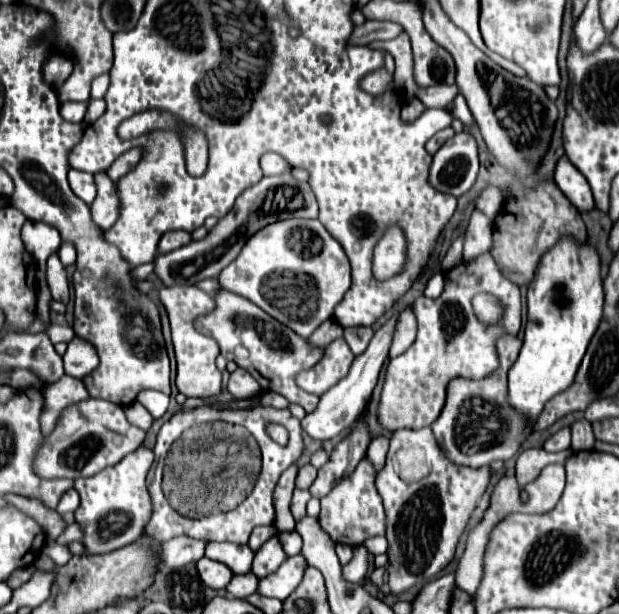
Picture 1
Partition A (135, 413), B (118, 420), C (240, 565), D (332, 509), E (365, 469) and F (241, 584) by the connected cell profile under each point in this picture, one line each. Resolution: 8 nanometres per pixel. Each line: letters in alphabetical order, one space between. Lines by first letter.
A
B
C
D E
F

